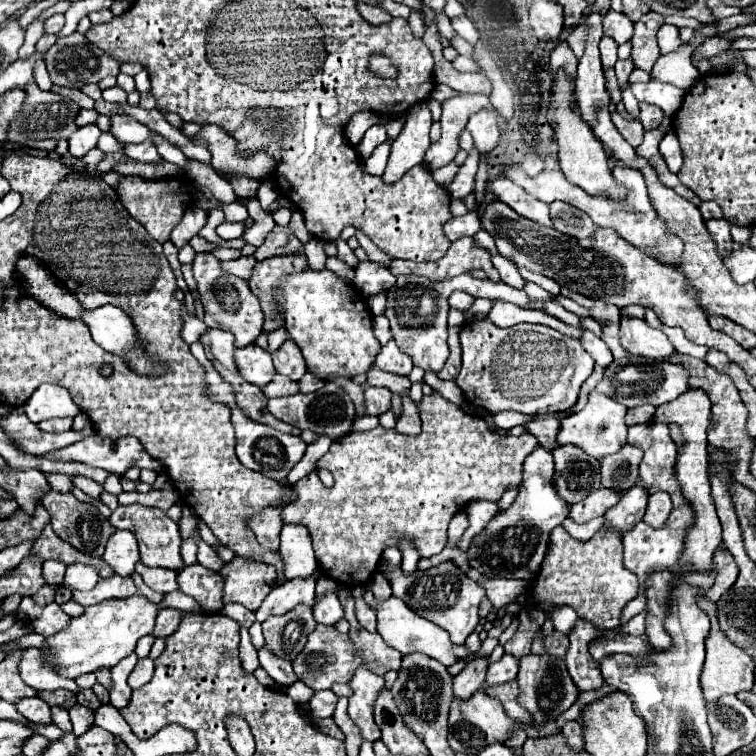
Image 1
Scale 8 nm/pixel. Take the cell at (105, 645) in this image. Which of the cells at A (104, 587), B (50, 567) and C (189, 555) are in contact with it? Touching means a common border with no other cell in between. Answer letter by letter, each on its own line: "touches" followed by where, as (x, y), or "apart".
A: touches (99, 602)
B: apart
C: apart

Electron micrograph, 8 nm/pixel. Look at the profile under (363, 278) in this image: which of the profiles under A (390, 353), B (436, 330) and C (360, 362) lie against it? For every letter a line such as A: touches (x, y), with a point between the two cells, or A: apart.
A: apart
B: touches (393, 286)
C: touches (358, 291)

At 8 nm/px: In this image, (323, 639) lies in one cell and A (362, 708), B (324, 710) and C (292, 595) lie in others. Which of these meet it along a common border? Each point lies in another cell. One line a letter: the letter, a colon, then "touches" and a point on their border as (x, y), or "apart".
A: touches (354, 673)
B: touches (322, 690)
C: apart

